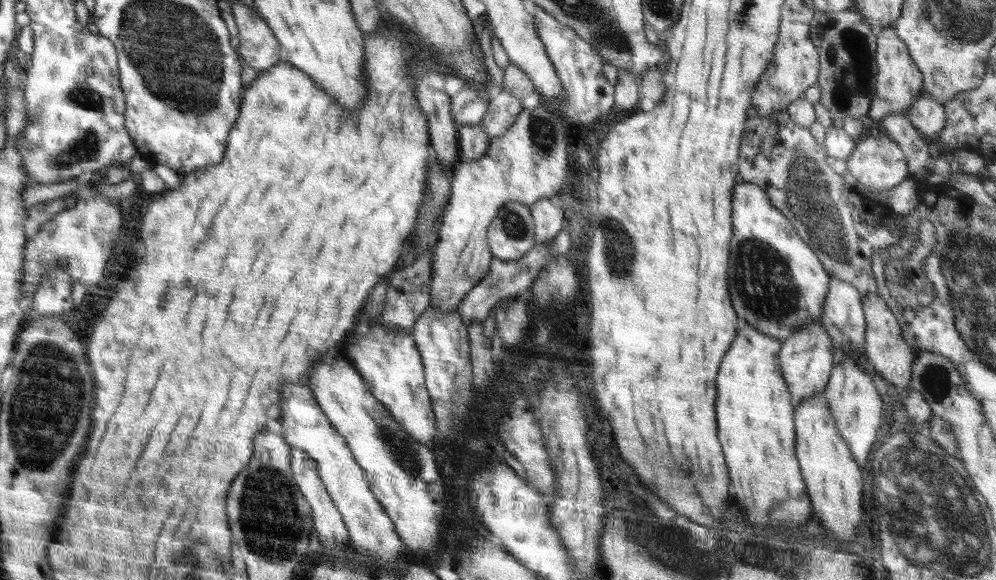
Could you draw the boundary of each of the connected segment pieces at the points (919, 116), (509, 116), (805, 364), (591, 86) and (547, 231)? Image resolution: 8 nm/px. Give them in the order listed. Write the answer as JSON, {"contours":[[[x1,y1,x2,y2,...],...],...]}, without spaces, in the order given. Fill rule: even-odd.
{"contours":[[[922,90,922,94,912,102,906,112,906,118,930,145,937,139,938,132,946,126,944,105,928,96,926,90]],[[500,92,496,94,494,99,490,98,486,114,482,117,482,130,488,134,488,138,496,138,500,134,504,134,514,121,516,117,522,112,522,104,520,100,510,96,508,92]],[[810,322,808,327,796,330,794,334,790,334,788,338,781,341,778,363,782,379,794,406,798,406,800,401,813,398,815,395,822,395,826,391,834,368,830,336,828,336,824,322]],[[538,5,534,6,535,32,546,50,548,58,556,67,556,72,562,83,565,106,570,116,578,120,578,123,592,126,594,122,603,120,608,112,613,109,615,88,602,72,603,58,590,46,590,43,578,37,578,34,570,28,557,22,548,12]],[[540,198,529,208,534,222,535,244,548,246,566,225,563,212,550,198]]]}

